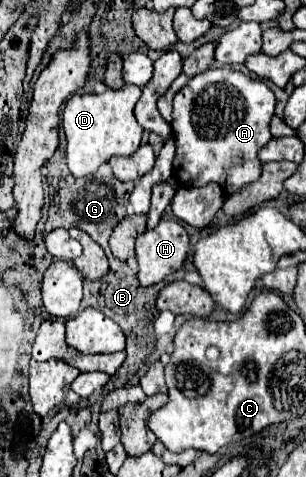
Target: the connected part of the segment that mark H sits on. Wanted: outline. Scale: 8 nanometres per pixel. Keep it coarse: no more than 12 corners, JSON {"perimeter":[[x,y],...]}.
{"perimeter":[[161,220],[137,240],[141,286],[183,268],[189,234]]}

